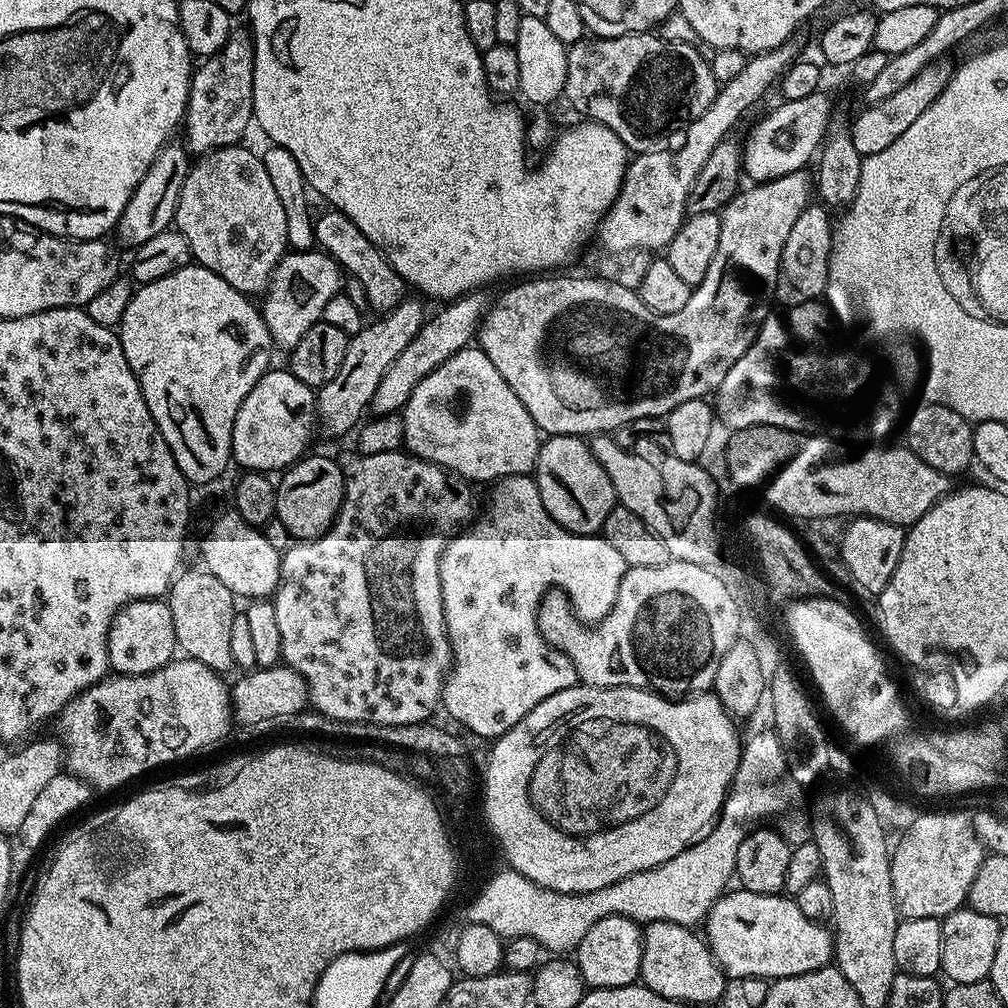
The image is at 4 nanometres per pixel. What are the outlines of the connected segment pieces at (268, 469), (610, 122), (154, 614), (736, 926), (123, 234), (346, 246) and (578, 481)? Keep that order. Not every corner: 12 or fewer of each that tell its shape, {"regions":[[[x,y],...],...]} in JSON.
{"regions":[[[287,367],[258,378],[234,418],[232,460],[291,468],[318,424]],[[652,32],[567,45],[563,99],[629,153],[716,101],[712,65]],[[135,600],[107,635],[109,669],[152,673],[177,653],[167,601]],[[725,891],[702,924],[725,977],[833,963],[833,933],[784,894]],[[169,142],[114,229],[139,246],[173,227],[190,167]],[[346,214],[314,220],[317,245],[362,281],[369,309],[394,310],[402,277]],[[548,436],[534,479],[550,518],[599,533],[618,504],[589,441]]]}

